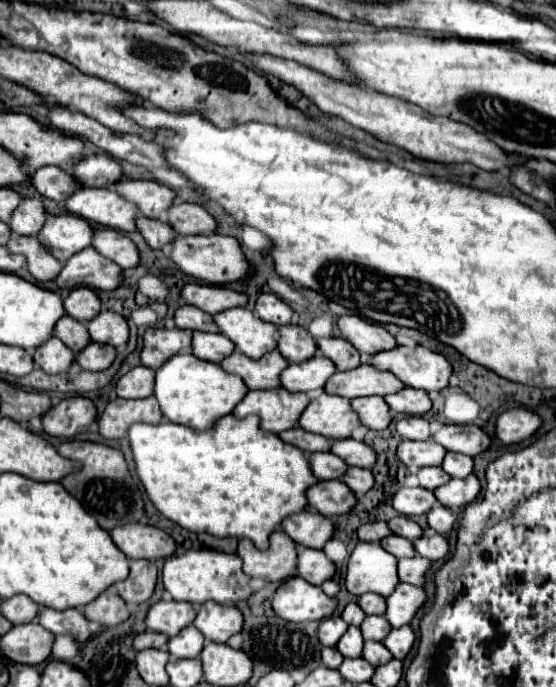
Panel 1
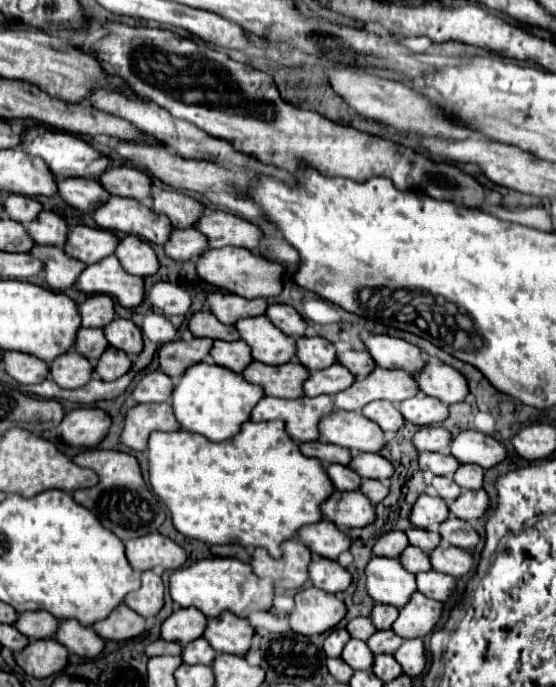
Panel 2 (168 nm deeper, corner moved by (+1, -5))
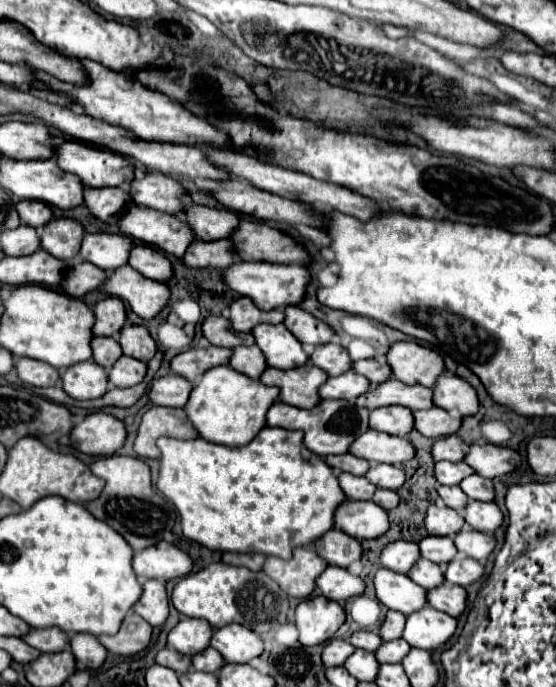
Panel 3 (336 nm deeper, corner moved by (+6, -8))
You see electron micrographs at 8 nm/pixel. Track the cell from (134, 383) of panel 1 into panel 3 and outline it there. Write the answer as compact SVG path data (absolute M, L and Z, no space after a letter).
M167 375L161 379L155 379L149 391L149 397L155 405L163 407L185 407L185 401L189 401L189 391L193 385L187 379L181 379L181 375Z

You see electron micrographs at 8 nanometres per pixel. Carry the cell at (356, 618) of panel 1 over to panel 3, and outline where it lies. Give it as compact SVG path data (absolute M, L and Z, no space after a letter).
M355 631L351 637L349 637L349 643L357 649L365 649L365 651L371 651L375 653L377 647L381 647L383 639L375 633L375 631Z

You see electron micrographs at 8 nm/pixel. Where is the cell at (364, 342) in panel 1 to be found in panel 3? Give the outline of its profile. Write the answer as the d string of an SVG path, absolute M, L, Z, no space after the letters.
M401 341L391 345L387 359L393 369L393 377L407 385L433 387L445 371L443 357L417 341Z

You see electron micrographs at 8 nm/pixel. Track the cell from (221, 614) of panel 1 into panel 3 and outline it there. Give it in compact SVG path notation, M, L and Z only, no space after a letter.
M237 623L217 629L213 633L211 647L217 649L227 663L249 663L263 653L261 637Z

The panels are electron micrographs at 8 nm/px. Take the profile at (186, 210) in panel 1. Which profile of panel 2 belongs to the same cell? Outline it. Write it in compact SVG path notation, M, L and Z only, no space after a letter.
M204 210L194 228L208 238L210 248L242 246L248 250L256 250L262 234L254 224L246 222L244 218L218 210Z

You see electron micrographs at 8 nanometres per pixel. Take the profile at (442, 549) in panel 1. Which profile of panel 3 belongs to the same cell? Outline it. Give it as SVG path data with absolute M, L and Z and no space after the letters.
M459 555L453 559L453 563L447 565L445 569L445 579L453 585L467 587L475 581L479 581L485 575L485 567L479 561L473 561L465 555Z

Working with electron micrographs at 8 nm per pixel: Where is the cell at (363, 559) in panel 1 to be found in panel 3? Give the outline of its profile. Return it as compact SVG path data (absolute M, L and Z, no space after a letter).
M379 569L375 575L375 591L379 601L403 615L411 615L427 605L427 591L413 583L407 575L393 573L389 569Z

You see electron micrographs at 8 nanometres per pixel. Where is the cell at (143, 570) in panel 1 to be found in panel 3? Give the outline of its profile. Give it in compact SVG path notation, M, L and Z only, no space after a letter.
M147 581L133 611L153 627L161 627L169 617L169 597L165 585L161 581Z

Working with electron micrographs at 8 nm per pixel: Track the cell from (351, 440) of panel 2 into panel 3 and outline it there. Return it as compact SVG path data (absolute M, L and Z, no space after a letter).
M369 429L351 445L351 453L371 463L389 463L399 467L413 459L415 447L407 437L391 437Z

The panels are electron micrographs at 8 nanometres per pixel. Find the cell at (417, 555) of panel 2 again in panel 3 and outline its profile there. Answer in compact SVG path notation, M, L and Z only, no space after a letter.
M419 559L417 565L409 571L409 577L411 581L415 581L417 585L425 587L425 589L433 589L433 587L439 587L441 583L445 583L445 573L439 565L435 563L429 563L427 559Z

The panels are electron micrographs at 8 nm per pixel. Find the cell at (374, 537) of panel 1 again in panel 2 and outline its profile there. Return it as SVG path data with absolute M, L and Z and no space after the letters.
M392 530L392 532L382 534L382 536L376 540L372 552L374 552L376 556L398 558L398 554L402 552L402 548L406 548L406 546L408 546L408 538L406 538L406 534L400 532L400 530Z

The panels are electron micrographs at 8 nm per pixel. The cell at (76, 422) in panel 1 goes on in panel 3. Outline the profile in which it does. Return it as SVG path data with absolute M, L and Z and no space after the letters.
M91 413L71 431L73 445L85 455L113 455L127 439L127 429L123 421L107 413Z

